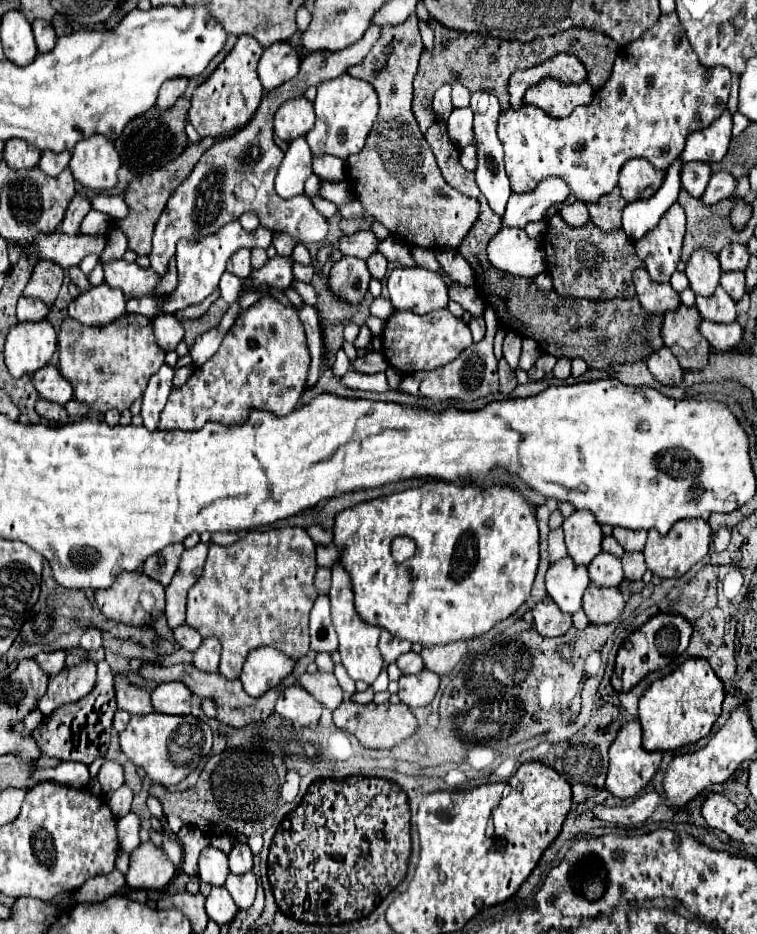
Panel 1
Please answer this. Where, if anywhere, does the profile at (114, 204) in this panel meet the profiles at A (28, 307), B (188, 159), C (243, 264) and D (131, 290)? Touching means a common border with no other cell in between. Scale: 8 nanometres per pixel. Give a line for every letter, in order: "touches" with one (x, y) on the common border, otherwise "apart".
A: apart
B: touches (126, 207)
C: apart
D: apart

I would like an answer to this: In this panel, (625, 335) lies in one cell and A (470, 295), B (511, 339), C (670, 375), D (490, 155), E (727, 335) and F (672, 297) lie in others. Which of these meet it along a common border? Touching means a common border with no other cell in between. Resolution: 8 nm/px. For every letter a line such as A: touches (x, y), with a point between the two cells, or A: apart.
A: touches (481, 294)
B: touches (516, 331)
C: touches (654, 352)
D: touches (489, 205)
E: apart
F: touches (644, 309)

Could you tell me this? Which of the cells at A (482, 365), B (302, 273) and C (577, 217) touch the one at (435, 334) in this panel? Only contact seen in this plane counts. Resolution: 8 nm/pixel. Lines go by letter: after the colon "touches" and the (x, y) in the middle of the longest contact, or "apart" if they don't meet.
A: touches (441, 365)
B: apart
C: apart

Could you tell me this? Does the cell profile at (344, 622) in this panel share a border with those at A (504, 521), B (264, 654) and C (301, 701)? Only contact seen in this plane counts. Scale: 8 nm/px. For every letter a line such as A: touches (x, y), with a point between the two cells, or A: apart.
A: touches (353, 601)
B: apart
C: apart

